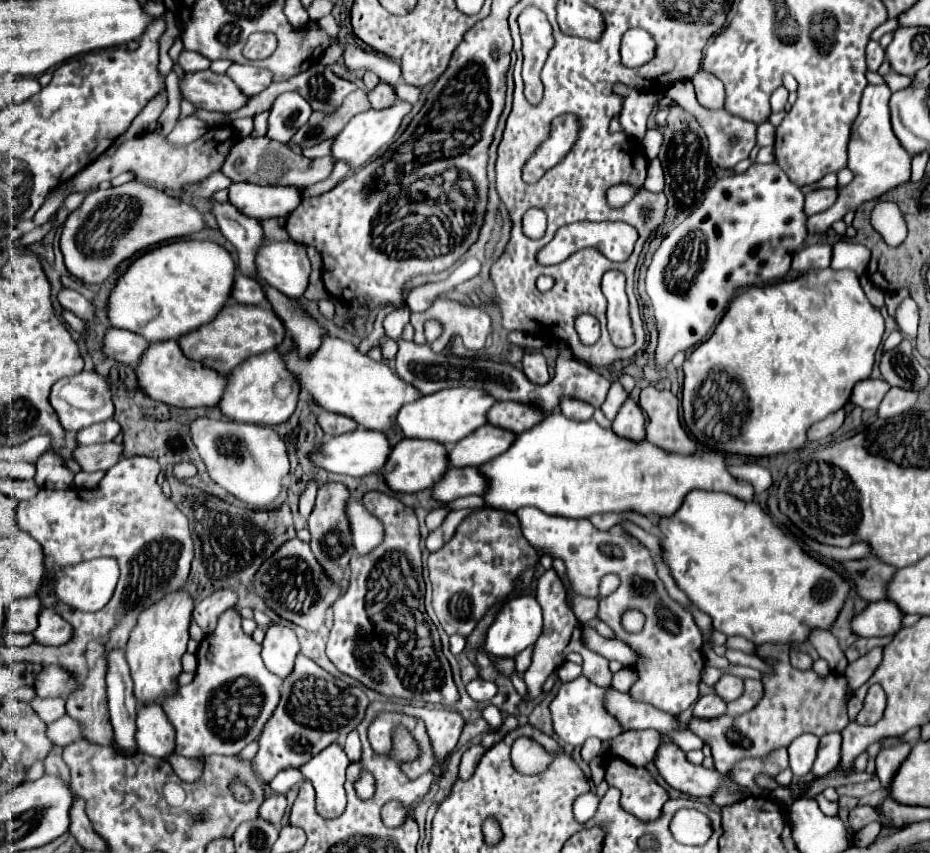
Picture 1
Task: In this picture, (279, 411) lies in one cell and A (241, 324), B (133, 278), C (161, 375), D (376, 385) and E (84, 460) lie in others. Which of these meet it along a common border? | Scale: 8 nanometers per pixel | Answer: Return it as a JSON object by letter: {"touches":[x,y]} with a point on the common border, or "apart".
{"A":{"touches":[248,357]},"B":"apart","C":{"touches":[222,391]},"D":{"touches":[288,369]},"E":"apart"}

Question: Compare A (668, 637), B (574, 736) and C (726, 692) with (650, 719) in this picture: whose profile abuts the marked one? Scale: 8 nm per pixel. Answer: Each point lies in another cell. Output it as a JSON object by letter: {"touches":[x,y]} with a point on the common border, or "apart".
{"A":{"touches":[641,700]},"B":{"touches":[608,712]},"C":"apart"}

